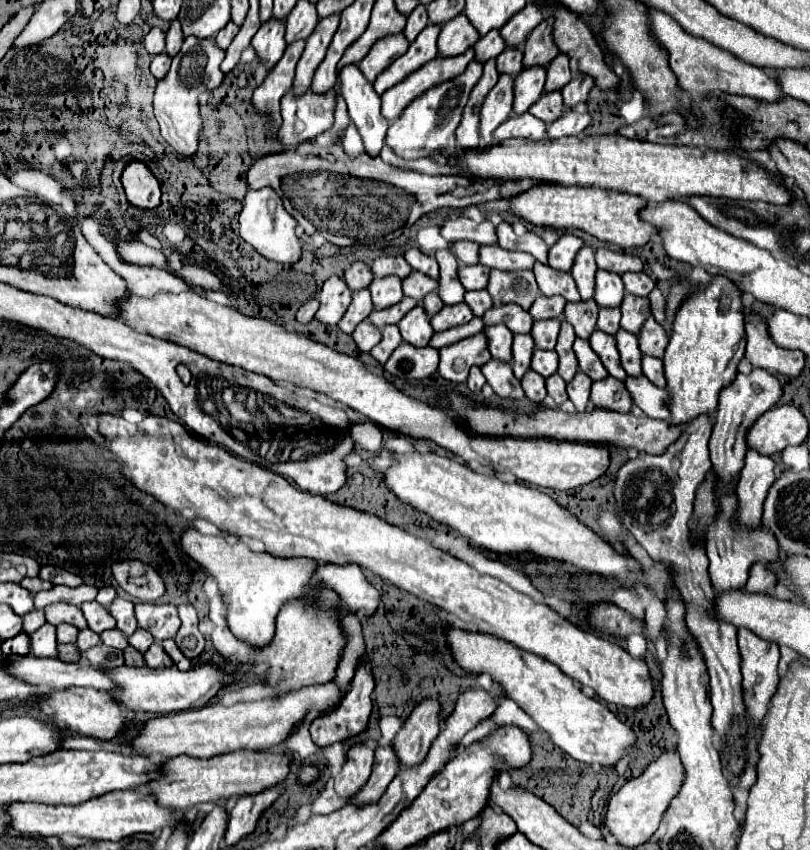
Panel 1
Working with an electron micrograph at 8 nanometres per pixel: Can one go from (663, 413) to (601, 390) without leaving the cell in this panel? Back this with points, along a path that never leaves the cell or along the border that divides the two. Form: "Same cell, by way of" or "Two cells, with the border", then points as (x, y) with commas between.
Two cells, with the border (625, 381), (626, 389), (628, 389), (629, 394), (632, 396), (634, 407)

